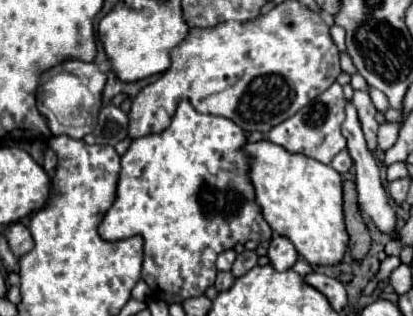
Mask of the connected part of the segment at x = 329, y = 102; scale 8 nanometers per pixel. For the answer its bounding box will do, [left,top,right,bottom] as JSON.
[268,84,346,164]

